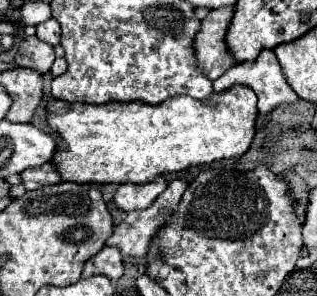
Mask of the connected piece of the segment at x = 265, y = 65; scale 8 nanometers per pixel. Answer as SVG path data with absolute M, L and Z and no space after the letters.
M269 49L261 51L257 61L239 63L213 81L213 89L217 93L233 85L247 85L257 93L259 113L269 113L279 105L297 105L301 101L289 87L275 53Z

